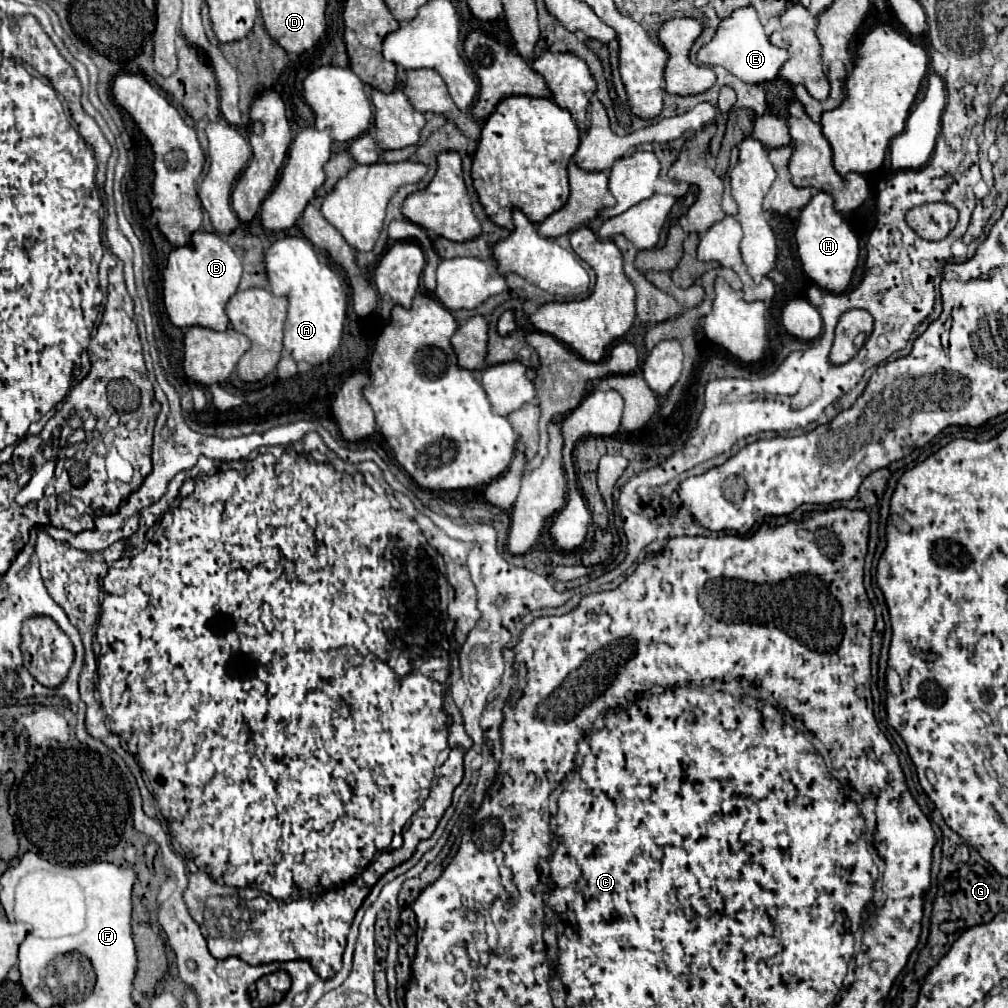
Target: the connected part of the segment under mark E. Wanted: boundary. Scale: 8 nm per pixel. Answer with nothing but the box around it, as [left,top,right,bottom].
[698,6,788,84]

